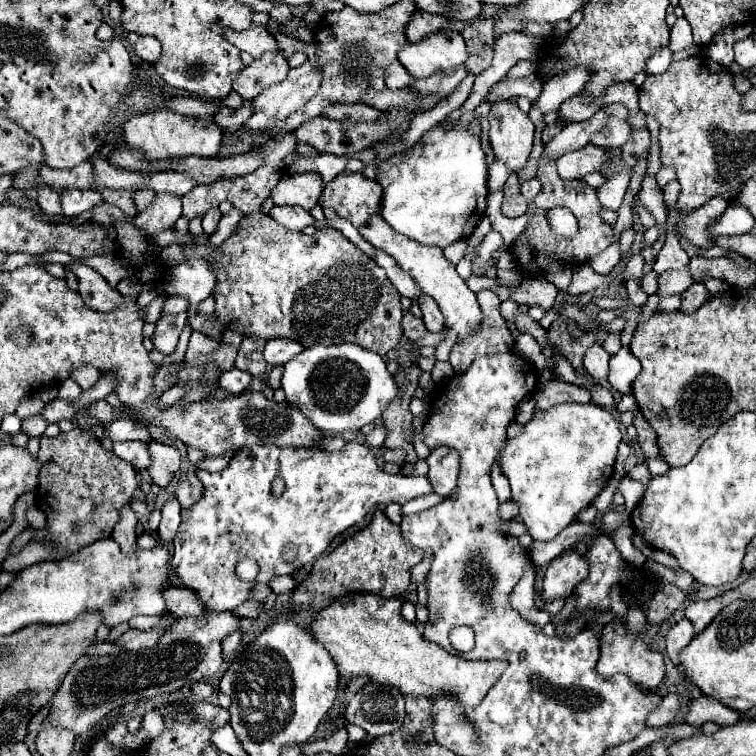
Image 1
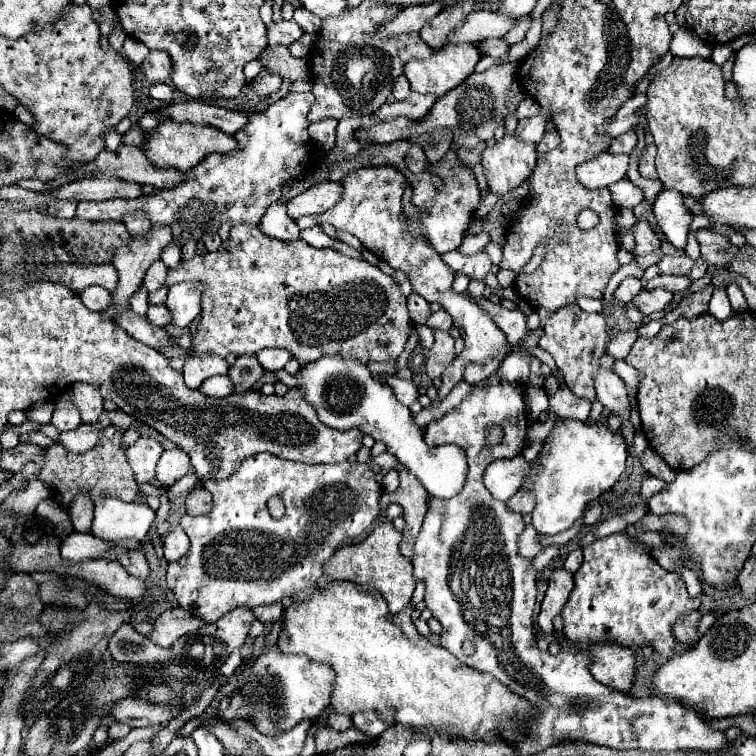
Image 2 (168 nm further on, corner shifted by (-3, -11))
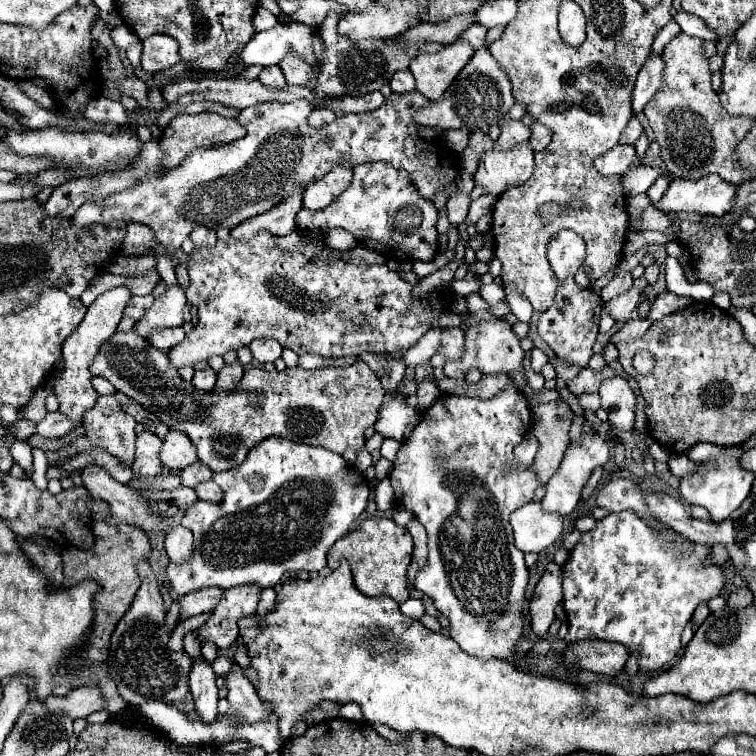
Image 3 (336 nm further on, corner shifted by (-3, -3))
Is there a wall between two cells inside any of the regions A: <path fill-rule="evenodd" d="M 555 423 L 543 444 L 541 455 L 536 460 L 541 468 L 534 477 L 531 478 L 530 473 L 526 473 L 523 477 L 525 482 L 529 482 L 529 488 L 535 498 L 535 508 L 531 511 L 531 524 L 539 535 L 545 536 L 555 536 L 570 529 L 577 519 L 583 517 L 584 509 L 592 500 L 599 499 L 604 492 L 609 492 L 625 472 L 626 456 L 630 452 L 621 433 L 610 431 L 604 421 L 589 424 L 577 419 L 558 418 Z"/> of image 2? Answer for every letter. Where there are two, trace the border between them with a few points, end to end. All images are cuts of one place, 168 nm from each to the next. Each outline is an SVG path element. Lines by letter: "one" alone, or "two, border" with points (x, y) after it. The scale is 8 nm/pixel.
A: one

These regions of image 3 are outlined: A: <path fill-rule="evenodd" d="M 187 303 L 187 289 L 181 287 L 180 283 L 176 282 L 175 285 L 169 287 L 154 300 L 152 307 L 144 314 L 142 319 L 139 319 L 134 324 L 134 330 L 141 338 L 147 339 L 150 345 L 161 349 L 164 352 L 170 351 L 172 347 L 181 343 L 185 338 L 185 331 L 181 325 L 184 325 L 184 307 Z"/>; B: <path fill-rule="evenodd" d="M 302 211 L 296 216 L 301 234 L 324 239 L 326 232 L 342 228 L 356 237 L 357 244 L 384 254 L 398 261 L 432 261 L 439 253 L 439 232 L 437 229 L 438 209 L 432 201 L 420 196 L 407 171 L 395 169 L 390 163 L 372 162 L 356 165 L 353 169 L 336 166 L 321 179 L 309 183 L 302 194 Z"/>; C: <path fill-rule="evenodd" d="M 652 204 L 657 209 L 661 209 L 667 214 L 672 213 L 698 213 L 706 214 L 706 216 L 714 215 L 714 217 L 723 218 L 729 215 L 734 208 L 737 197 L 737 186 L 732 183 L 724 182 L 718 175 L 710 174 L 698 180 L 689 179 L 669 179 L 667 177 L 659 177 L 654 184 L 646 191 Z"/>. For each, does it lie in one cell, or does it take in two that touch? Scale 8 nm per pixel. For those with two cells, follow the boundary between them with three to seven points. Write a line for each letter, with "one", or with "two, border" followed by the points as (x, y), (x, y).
A: two, border (180, 327), (156, 327), (148, 336), (148, 339)
B: two, border (353, 169), (349, 185), (331, 203), (318, 209), (303, 208)
C: two, border (670, 179), (667, 189), (655, 204)

